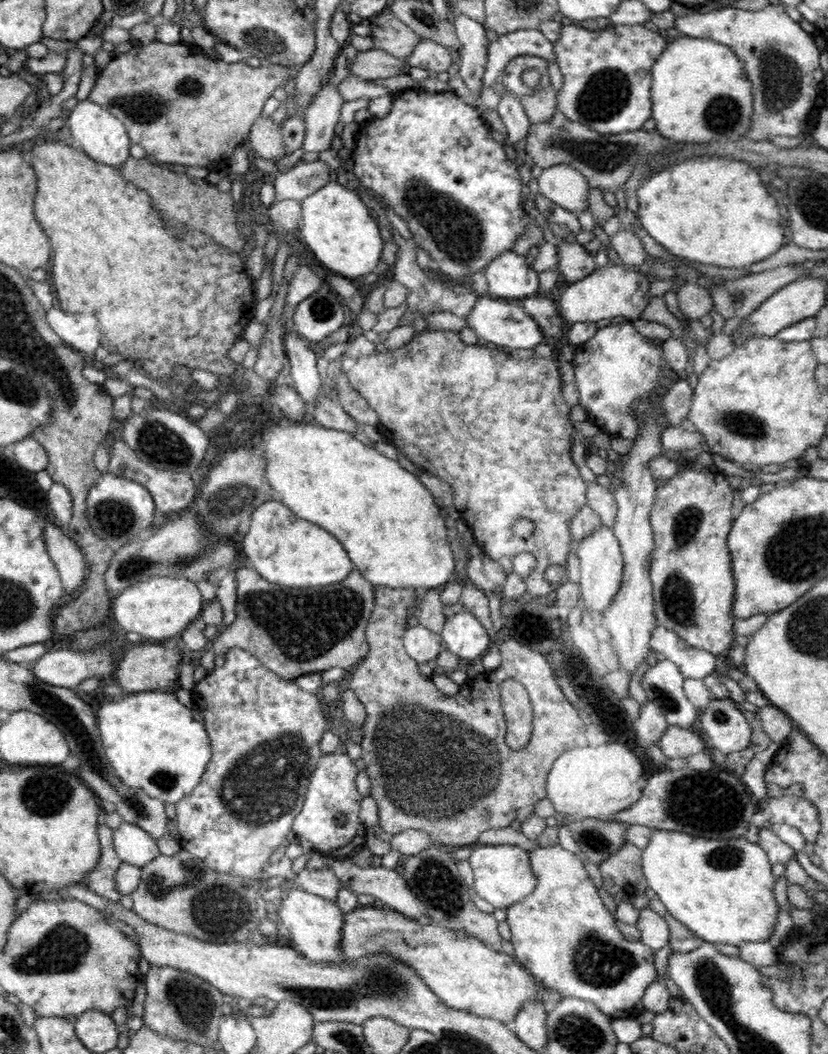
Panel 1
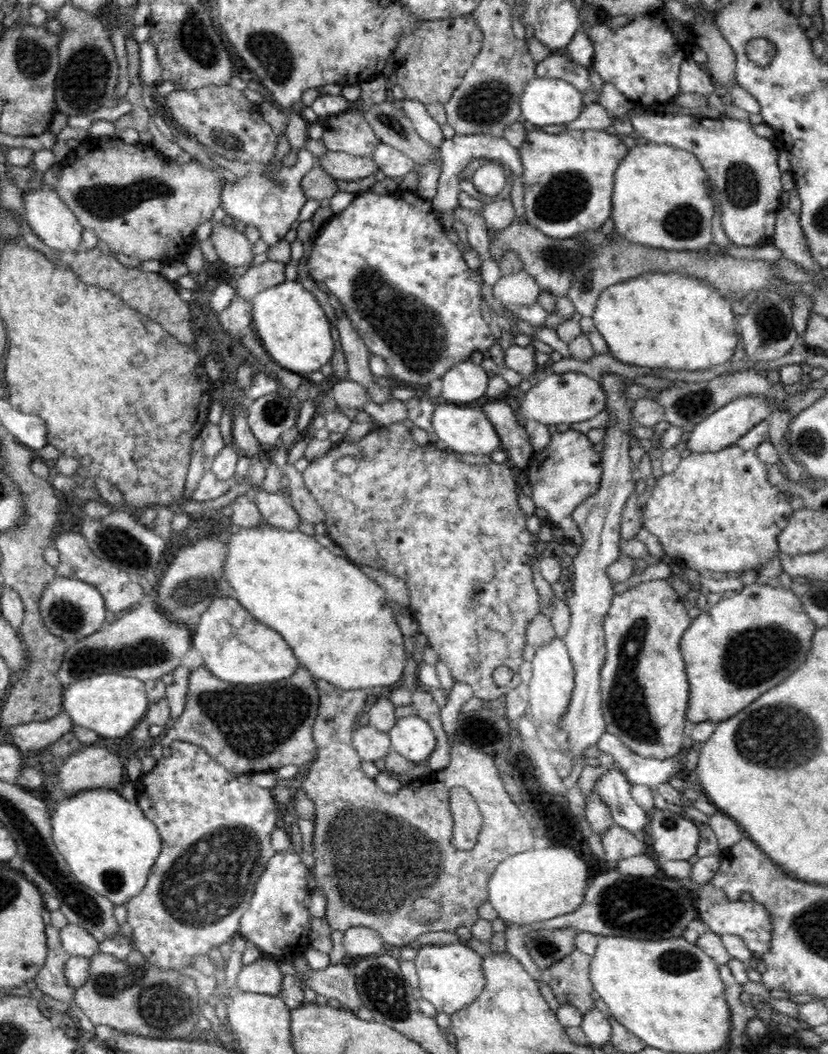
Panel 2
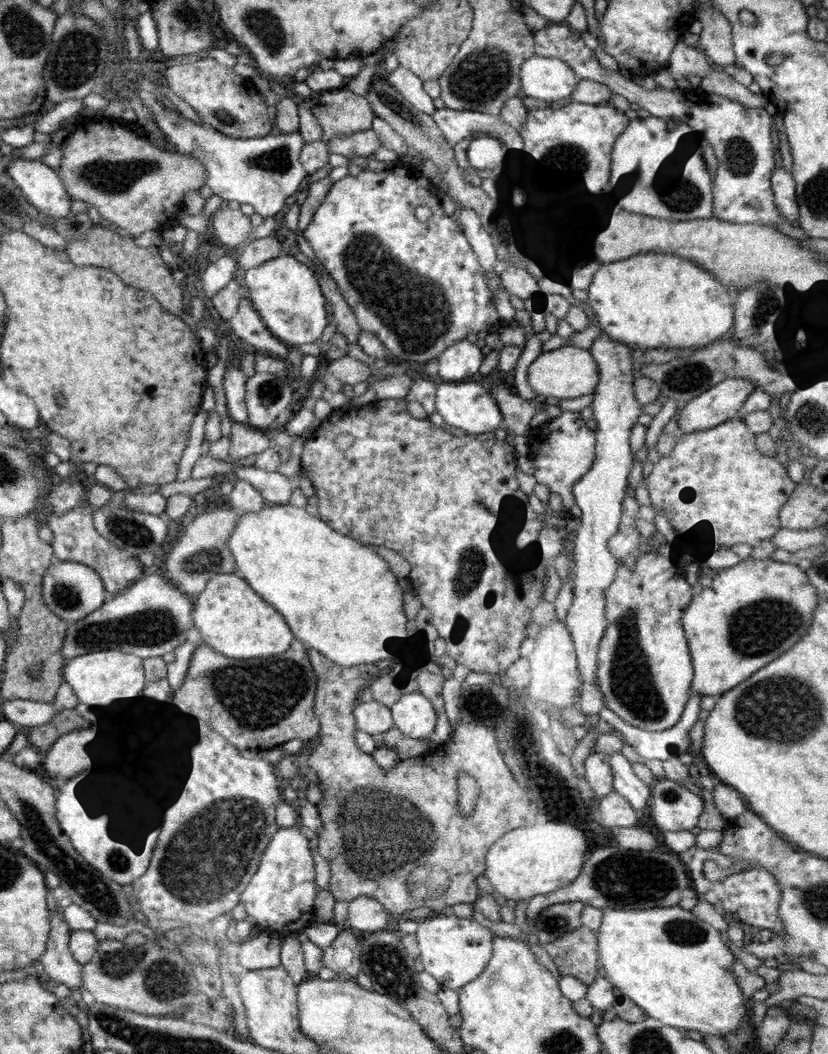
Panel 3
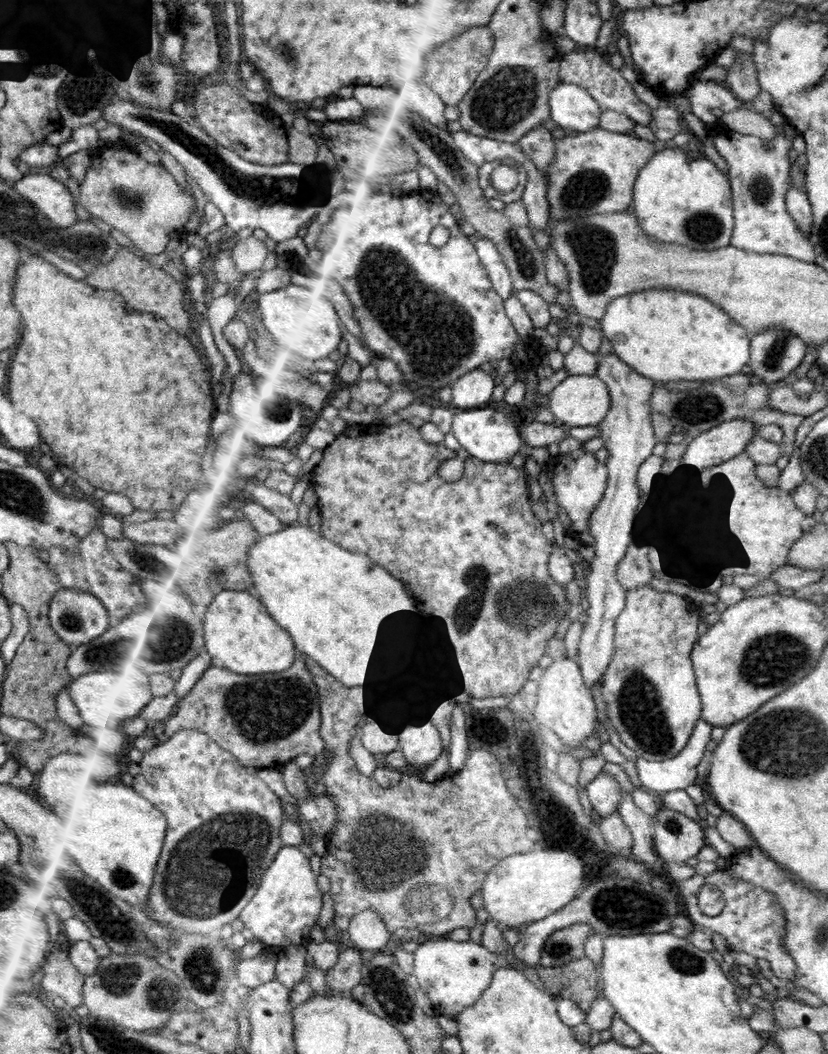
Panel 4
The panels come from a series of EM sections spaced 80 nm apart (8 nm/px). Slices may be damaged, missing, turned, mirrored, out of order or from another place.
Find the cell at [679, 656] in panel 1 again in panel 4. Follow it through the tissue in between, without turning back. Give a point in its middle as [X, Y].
[678, 774]

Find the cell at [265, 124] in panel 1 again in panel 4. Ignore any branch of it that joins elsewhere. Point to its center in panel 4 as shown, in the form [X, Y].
[250, 254]

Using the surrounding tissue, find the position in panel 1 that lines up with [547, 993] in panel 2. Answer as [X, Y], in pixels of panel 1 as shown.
[604, 889]

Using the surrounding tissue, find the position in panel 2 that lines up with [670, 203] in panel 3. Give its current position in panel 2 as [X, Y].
[675, 231]

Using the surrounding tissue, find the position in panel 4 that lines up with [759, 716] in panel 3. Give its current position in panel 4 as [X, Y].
[763, 748]

